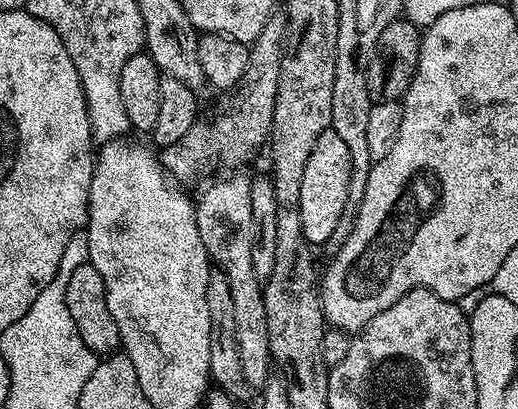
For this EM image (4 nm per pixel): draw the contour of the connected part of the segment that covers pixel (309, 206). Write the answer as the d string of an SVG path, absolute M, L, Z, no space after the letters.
M333 127L319 134L311 158L307 158L307 167L303 170L303 183L299 190L299 218L303 218L303 234L307 242L314 246L328 245L339 218L343 218L349 205L349 187L351 186L351 150L335 134Z

